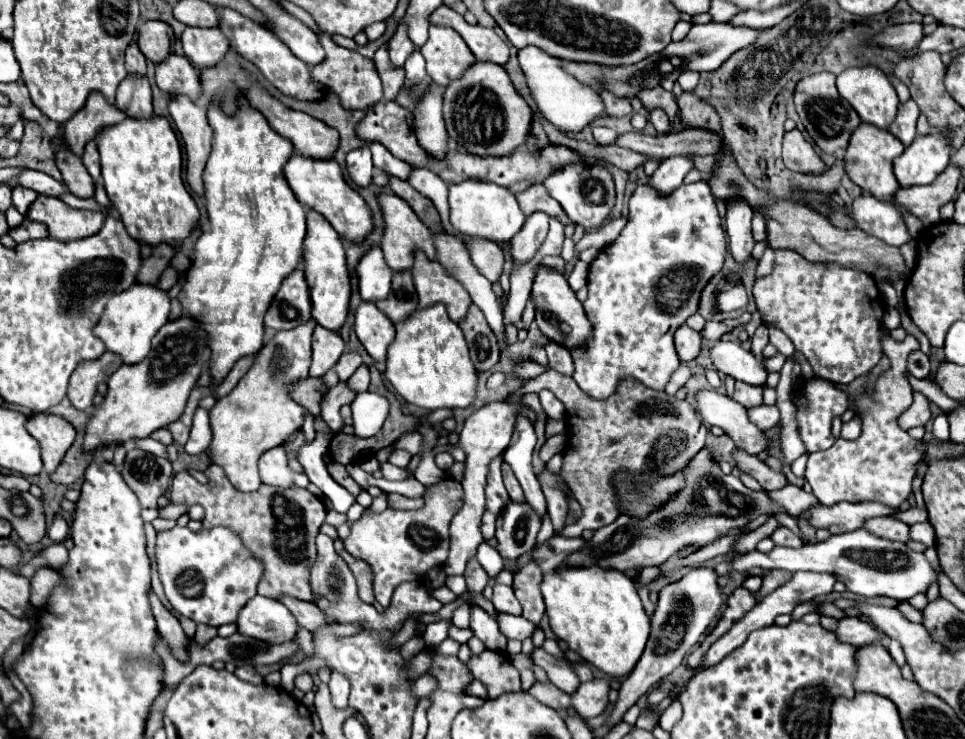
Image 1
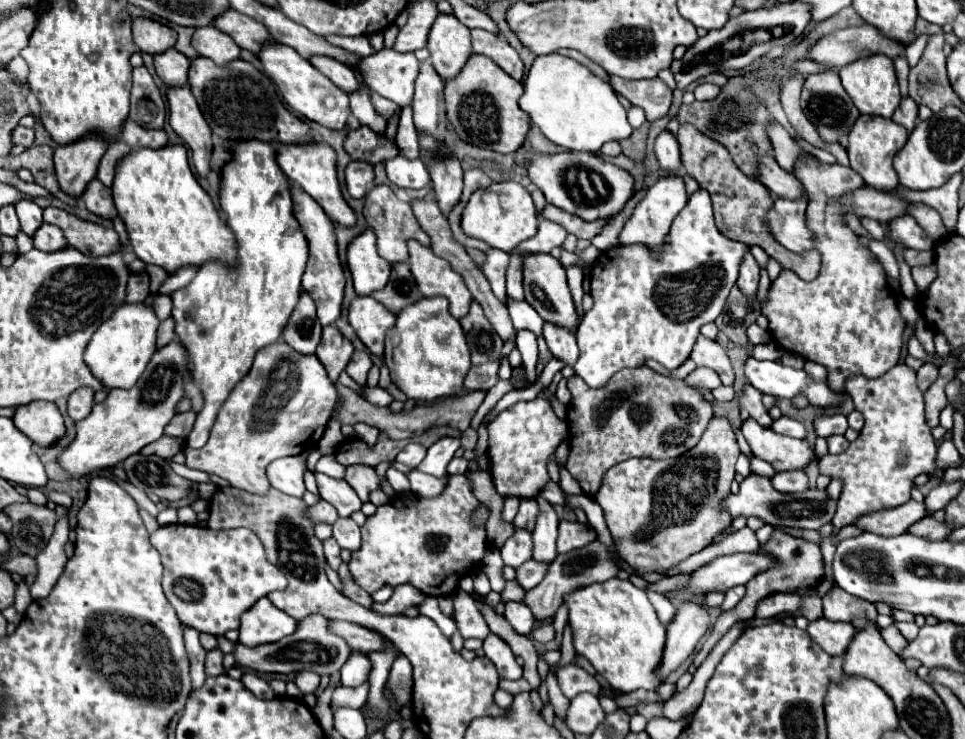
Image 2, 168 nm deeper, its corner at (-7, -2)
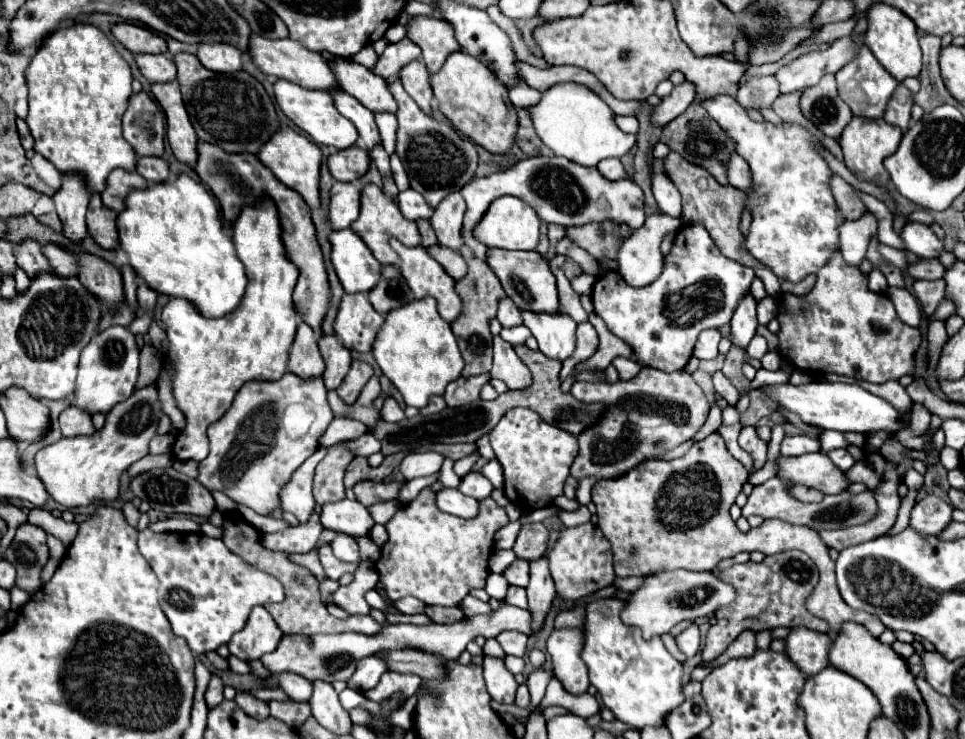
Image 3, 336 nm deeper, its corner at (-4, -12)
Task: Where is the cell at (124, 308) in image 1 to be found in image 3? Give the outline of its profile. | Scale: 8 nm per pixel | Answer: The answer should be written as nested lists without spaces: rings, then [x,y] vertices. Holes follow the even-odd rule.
[[[122,326],[106,328],[104,332],[96,334],[90,340],[90,344],[82,350],[72,406],[88,412],[90,416],[96,412],[106,414],[116,404],[132,396],[136,378],[138,378],[138,348],[134,336],[130,334],[128,328]]]

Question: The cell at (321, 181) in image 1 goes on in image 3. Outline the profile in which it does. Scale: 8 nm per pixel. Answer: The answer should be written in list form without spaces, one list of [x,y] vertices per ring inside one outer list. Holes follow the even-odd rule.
[[[278,128],[276,134],[272,134],[270,140],[264,144],[264,148],[260,148],[258,160],[264,166],[268,166],[272,170],[272,174],[282,184],[286,184],[288,188],[296,190],[306,200],[306,204],[310,208],[318,208],[320,206],[320,200],[318,200],[318,178],[320,178],[322,152],[320,152],[320,148],[314,142],[310,142],[304,136],[300,136],[292,128]]]

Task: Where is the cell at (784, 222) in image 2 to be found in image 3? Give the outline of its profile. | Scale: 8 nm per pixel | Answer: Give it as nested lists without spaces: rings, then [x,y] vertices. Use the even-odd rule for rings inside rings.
[[[716,96],[712,100],[702,102],[702,106],[708,110],[710,118],[716,120],[724,130],[728,130],[728,138],[734,142],[736,152],[748,162],[750,174],[752,174],[752,188],[746,190],[746,210],[752,214],[750,232],[746,236],[746,248],[748,252],[768,266],[778,280],[788,282],[800,282],[808,274],[816,274],[828,260],[834,256],[834,252],[840,250],[840,238],[838,238],[838,222],[836,222],[836,200],[830,190],[830,178],[834,172],[830,170],[828,162],[822,158],[820,148],[824,144],[806,128],[800,124],[790,122],[754,122],[746,114],[746,110],[732,98],[732,96]]]

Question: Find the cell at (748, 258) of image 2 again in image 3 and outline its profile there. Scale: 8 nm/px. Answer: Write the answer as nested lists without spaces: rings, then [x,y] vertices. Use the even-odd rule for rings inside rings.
[[[748,294],[740,306],[736,308],[734,316],[732,316],[732,344],[740,350],[746,350],[750,340],[756,334],[758,328],[758,320],[756,320],[756,300],[752,298],[752,294]]]

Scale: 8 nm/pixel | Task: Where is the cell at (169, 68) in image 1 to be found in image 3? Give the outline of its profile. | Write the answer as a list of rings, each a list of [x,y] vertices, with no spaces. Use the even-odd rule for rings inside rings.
[[[136,54],[134,56],[138,70],[150,82],[170,82],[176,80],[176,66],[164,54]]]

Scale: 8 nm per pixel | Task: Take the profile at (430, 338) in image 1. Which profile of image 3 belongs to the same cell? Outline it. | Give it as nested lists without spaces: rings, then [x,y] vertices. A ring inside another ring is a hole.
[[[426,296],[420,300],[412,300],[410,304],[404,304],[404,308],[396,308],[392,312],[386,314],[384,324],[380,326],[380,332],[374,340],[372,346],[372,354],[382,370],[382,374],[400,390],[400,394],[404,396],[406,406],[416,406],[416,408],[424,408],[430,400],[430,396],[438,394],[442,396],[446,386],[460,378],[460,372],[464,368],[464,360],[460,356],[460,350],[456,346],[456,338],[452,334],[452,328],[446,320],[440,318],[438,310],[436,310],[436,300]]]

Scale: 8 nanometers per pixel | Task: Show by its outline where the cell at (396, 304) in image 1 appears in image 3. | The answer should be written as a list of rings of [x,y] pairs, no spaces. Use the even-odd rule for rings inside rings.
[[[384,266],[376,288],[368,292],[368,300],[380,316],[386,316],[390,310],[412,302],[414,296],[406,282],[400,278],[398,266]]]

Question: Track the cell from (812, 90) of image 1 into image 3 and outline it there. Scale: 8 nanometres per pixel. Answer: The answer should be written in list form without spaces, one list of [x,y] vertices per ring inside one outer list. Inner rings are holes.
[[[832,74],[824,76],[816,86],[802,92],[800,108],[820,132],[836,140],[840,138],[844,126],[852,120],[852,110],[840,100]]]

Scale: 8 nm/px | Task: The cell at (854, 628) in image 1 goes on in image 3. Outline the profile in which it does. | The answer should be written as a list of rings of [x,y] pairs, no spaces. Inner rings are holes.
[[[796,626],[790,630],[784,642],[786,642],[784,654],[806,676],[812,676],[828,666],[828,648],[832,644],[832,638],[828,634]]]

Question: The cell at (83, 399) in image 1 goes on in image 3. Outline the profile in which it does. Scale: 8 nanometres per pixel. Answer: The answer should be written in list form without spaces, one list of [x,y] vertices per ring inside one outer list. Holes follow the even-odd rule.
[[[70,406],[60,414],[60,428],[62,428],[62,436],[64,438],[74,438],[74,436],[92,436],[96,430],[92,426],[92,418]]]

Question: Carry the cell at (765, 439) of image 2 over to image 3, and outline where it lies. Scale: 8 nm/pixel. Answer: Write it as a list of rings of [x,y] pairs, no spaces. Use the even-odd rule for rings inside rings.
[[[804,454],[796,458],[780,458],[778,478],[792,482],[792,486],[802,484],[816,488],[824,494],[840,494],[852,484],[836,464],[826,454]]]

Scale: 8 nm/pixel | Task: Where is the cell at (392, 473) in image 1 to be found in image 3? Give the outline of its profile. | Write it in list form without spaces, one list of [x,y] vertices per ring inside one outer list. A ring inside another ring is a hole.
[[[454,488],[440,490],[436,502],[442,512],[448,512],[460,518],[476,518],[480,512],[480,504],[476,498],[464,496],[460,490],[454,490]]]

